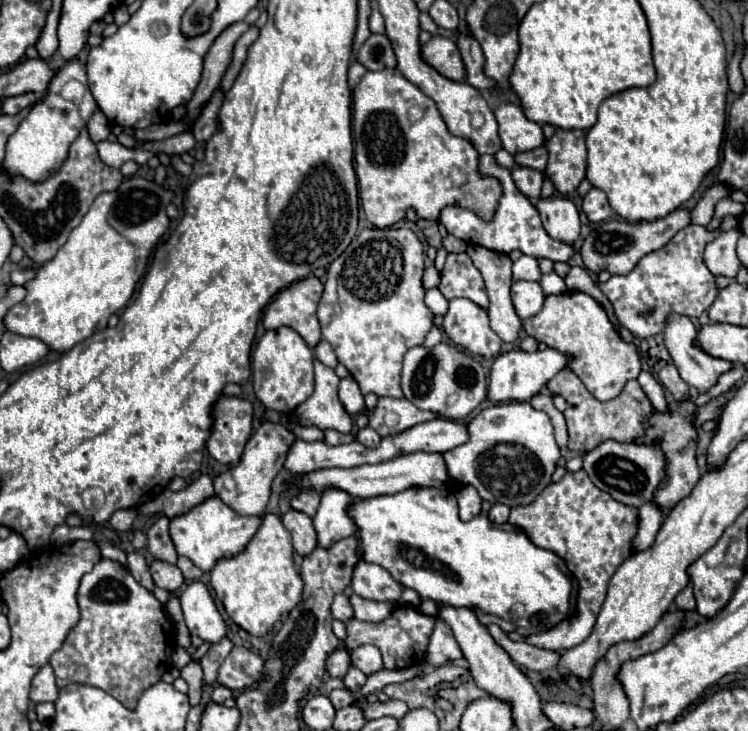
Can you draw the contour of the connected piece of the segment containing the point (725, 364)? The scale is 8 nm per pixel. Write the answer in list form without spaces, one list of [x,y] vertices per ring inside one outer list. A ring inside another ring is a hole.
[[[670,313],[666,317],[662,335],[664,335],[664,345],[668,353],[674,359],[674,365],[678,367],[680,377],[700,393],[710,389],[710,385],[716,383],[716,379],[732,369],[730,361],[716,359],[702,351],[694,343],[694,335],[686,329],[696,329],[694,323],[678,313]]]

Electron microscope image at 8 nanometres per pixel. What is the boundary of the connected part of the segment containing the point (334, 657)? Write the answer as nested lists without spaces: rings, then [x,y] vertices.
[[[336,649],[334,653],[330,653],[328,661],[326,661],[326,671],[330,677],[338,677],[342,679],[350,669],[350,655],[344,649]]]

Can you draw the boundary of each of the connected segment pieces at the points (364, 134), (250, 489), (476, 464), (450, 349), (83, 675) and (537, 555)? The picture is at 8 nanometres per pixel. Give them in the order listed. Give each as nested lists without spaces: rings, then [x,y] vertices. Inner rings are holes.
[[[382,69],[382,71],[368,71],[362,81],[354,87],[352,93],[352,135],[354,135],[354,169],[356,169],[356,177],[358,177],[358,191],[360,191],[360,203],[364,209],[366,219],[378,227],[378,229],[388,229],[394,223],[398,223],[400,219],[406,217],[408,209],[414,209],[418,219],[426,219],[426,221],[438,221],[440,211],[448,205],[460,205],[466,209],[478,209],[478,213],[482,213],[482,217],[490,217],[490,213],[494,213],[494,205],[498,203],[498,197],[502,195],[502,187],[498,185],[498,181],[494,181],[492,177],[478,177],[478,153],[476,149],[470,145],[470,141],[460,139],[450,135],[450,131],[446,129],[446,123],[442,121],[434,101],[430,101],[430,97],[426,97],[416,85],[412,85],[410,81],[406,81],[402,77],[402,73],[398,73],[398,69]]]
[[[272,421],[262,423],[246,443],[240,463],[220,473],[218,477],[214,477],[216,495],[220,495],[222,501],[226,501],[226,505],[230,505],[240,515],[262,515],[270,499],[270,485],[276,473],[284,467],[286,455],[294,441],[296,441],[296,435],[288,427]]]
[[[498,403],[482,409],[466,427],[470,439],[442,455],[450,481],[472,485],[484,501],[508,507],[530,505],[550,483],[560,449],[546,413],[532,409],[530,403]]]
[[[438,343],[430,349],[418,345],[404,357],[402,391],[418,409],[434,411],[444,419],[462,421],[486,399],[486,375],[472,355],[458,351],[454,345]]]
[[[100,559],[94,565],[94,569],[80,579],[76,599],[80,607],[80,621],[70,629],[70,633],[64,639],[64,645],[52,655],[56,685],[66,687],[72,683],[80,683],[100,687],[118,701],[122,701],[128,709],[134,709],[140,695],[148,687],[156,685],[162,679],[162,675],[172,667],[176,635],[162,603],[154,597],[152,591],[142,587],[124,565],[112,559]]]
[[[410,487],[396,495],[358,499],[350,507],[350,515],[360,529],[362,559],[384,567],[398,583],[418,591],[422,599],[466,607],[476,613],[482,625],[496,623],[502,631],[516,631],[522,637],[542,633],[568,617],[570,577],[558,567],[558,555],[536,547],[522,531],[494,525],[484,513],[468,523],[460,521],[456,497],[444,489]]]

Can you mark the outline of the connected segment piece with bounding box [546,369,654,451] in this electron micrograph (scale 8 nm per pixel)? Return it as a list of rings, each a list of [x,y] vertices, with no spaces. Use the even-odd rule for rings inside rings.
[[[562,369],[562,373],[558,373],[554,379],[550,379],[546,383],[546,387],[554,395],[562,395],[568,403],[564,415],[566,415],[568,433],[570,433],[570,441],[568,441],[570,451],[592,451],[594,447],[598,447],[602,441],[608,441],[608,439],[614,439],[620,443],[632,443],[638,437],[644,437],[644,433],[648,429],[648,419],[654,413],[650,399],[644,395],[644,391],[636,379],[628,381],[626,387],[622,389],[622,393],[606,403],[594,399],[572,369]]]

